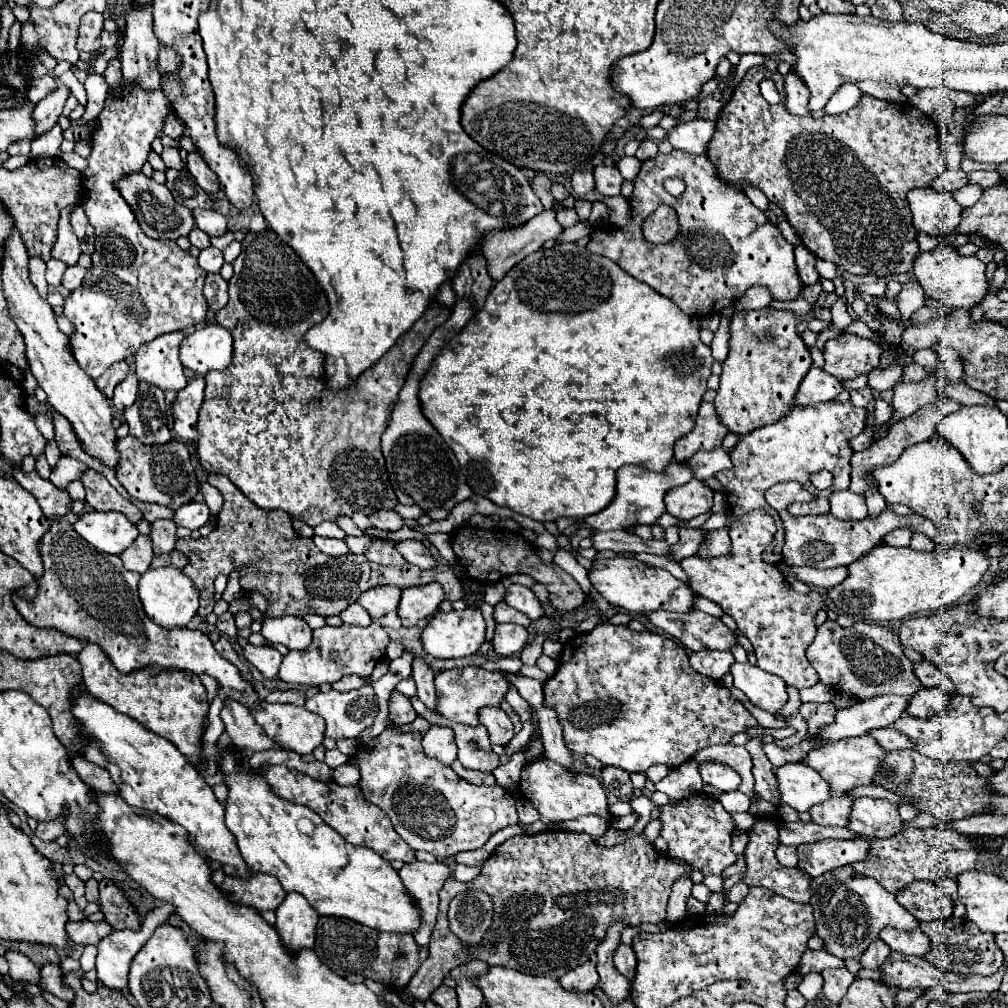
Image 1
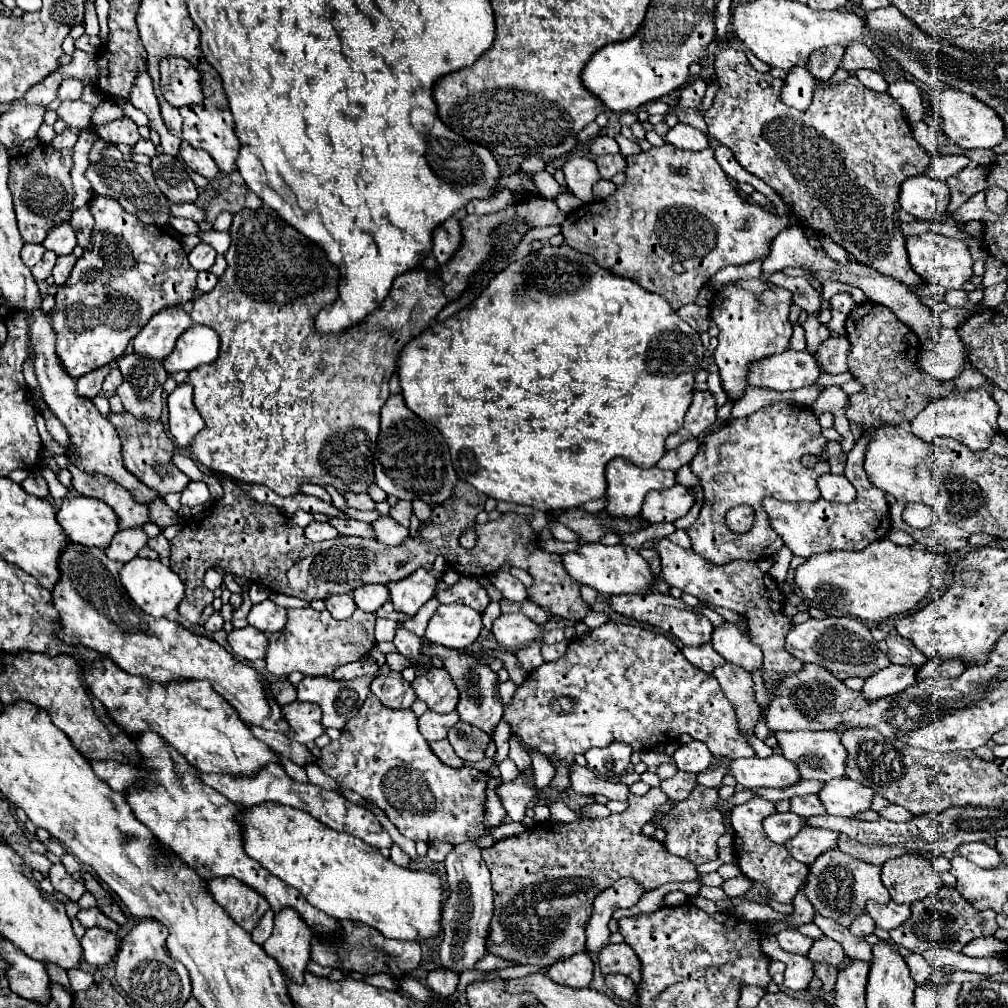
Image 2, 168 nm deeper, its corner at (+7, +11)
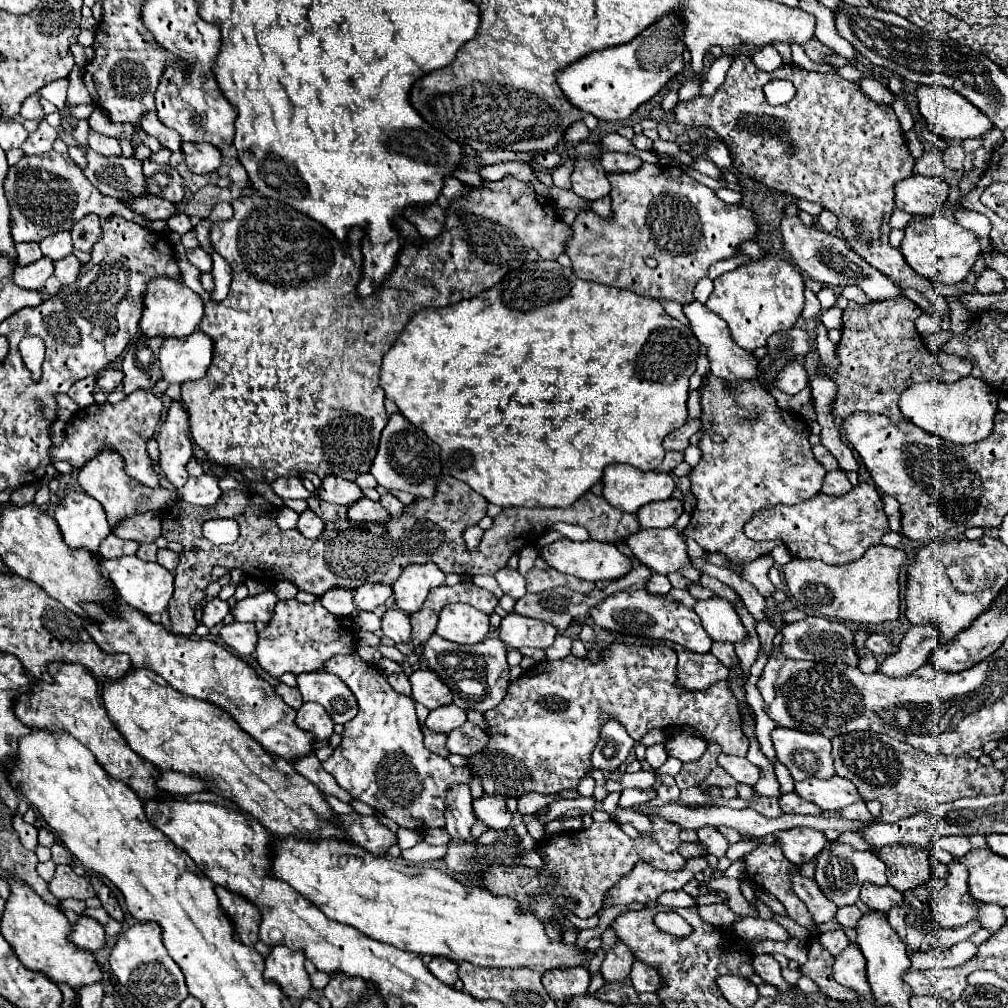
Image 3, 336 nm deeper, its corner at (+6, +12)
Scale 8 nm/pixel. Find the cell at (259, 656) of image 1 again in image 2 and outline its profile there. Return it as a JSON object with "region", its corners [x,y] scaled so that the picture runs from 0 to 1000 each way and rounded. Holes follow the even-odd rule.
{"region":[[[244,621],[244,623],[238,623],[238,625],[230,625],[226,627],[224,631],[228,643],[244,653],[244,655],[260,655],[262,653],[262,647],[264,647],[264,631],[262,627],[250,623],[250,621]]]}

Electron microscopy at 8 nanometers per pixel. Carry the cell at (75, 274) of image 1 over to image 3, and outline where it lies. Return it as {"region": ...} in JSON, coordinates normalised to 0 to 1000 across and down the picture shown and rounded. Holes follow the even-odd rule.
{"region":[[[68,253],[61,259],[55,259],[55,275],[63,281],[63,283],[70,283],[76,273],[78,273],[78,267],[80,267],[80,261],[74,253]]]}

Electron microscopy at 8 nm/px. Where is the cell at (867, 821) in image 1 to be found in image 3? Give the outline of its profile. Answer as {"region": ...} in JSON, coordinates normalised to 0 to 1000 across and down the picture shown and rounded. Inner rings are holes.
{"region":[[[832,769],[814,775],[814,773],[799,773],[789,777],[789,785],[813,799],[814,803],[836,803],[844,797],[854,795],[854,789],[850,789],[850,781],[846,781],[846,777],[842,777],[842,773],[834,773]]]}

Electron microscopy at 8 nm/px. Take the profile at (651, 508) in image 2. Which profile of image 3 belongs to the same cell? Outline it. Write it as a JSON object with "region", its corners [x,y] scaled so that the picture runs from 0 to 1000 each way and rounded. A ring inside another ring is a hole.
{"region":[[[662,495],[660,499],[642,499],[640,503],[636,503],[636,507],[632,507],[634,519],[638,525],[660,525],[660,523],[668,523],[668,519],[674,515],[674,511],[678,509],[678,497],[676,495]]]}

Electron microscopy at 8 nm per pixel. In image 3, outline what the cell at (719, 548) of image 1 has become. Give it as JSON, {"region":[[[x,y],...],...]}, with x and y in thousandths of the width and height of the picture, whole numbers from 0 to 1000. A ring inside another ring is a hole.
{"region":[[[703,372],[703,382],[693,386],[697,392],[697,426],[713,430],[717,439],[709,439],[703,432],[693,438],[697,447],[695,457],[686,465],[686,489],[691,493],[686,519],[680,531],[689,535],[701,549],[715,549],[721,553],[721,563],[737,564],[755,551],[765,549],[771,537],[745,537],[739,533],[737,521],[757,503],[771,499],[789,501],[805,495],[814,487],[818,463],[807,455],[803,439],[803,422],[795,412],[771,404],[759,384],[751,378],[723,380]],[[725,382],[725,390],[721,388]]]}

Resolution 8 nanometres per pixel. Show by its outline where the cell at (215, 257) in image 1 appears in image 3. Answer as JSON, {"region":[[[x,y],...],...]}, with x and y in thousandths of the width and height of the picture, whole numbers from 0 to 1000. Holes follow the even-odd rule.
{"region":[[[199,245],[195,247],[188,247],[186,249],[188,259],[197,267],[197,269],[209,269],[209,253],[203,251]]]}

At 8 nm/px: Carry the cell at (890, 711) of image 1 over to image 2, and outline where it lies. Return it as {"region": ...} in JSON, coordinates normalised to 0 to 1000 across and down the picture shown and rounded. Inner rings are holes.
{"region":[[[883,659],[877,663],[877,667],[869,667],[863,671],[855,683],[857,690],[861,694],[869,694],[873,690],[883,690],[889,687],[895,687],[897,683],[905,681],[909,677],[909,661],[893,661]]]}

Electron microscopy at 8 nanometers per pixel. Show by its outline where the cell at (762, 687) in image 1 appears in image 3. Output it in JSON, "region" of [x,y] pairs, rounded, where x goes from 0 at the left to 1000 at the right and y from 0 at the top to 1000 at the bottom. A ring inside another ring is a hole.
{"region":[[[715,592],[711,594],[701,594],[701,596],[691,596],[688,604],[697,618],[697,624],[707,636],[715,638],[735,638],[741,634],[741,624],[735,618],[731,606],[727,600]]]}

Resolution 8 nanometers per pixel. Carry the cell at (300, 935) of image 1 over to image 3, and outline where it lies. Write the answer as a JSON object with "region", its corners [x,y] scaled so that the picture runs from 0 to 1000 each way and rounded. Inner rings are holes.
{"region":[[[271,938],[263,951],[263,971],[275,973],[285,989],[301,991],[309,981],[301,955],[303,947],[299,947],[299,943],[287,943],[287,939]]]}

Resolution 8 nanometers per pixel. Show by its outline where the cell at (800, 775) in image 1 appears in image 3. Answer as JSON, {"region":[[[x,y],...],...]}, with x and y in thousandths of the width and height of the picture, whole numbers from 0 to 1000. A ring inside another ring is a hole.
{"region":[[[713,749],[713,759],[727,769],[727,773],[731,777],[741,777],[741,779],[749,779],[755,771],[755,761],[743,757],[739,751],[727,751],[727,749]]]}

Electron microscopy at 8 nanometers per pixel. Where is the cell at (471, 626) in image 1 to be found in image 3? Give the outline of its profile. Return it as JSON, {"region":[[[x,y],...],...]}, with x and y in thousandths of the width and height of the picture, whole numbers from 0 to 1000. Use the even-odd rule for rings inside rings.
{"region":[[[441,600],[436,608],[432,628],[443,636],[467,640],[477,638],[485,626],[485,612],[465,600]]]}

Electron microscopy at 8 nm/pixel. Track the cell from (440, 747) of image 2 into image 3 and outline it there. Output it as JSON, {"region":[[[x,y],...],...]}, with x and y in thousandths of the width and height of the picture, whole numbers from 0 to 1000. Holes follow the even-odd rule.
{"region":[[[420,721],[420,729],[422,729],[422,741],[424,741],[426,745],[430,745],[430,747],[434,747],[436,751],[441,751],[441,753],[447,749],[447,747],[443,745],[443,741],[441,741],[443,729],[430,727],[430,725],[426,725],[424,721]]]}

